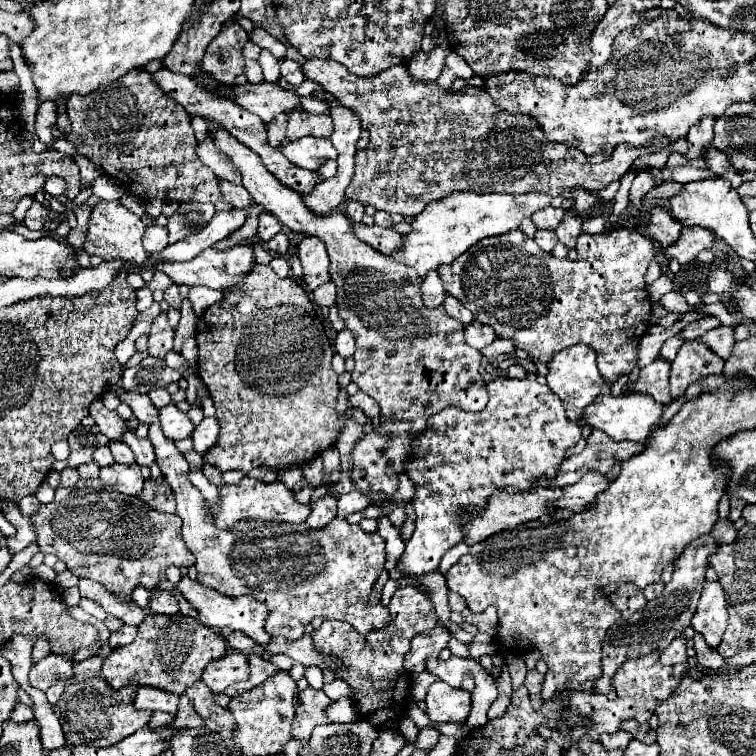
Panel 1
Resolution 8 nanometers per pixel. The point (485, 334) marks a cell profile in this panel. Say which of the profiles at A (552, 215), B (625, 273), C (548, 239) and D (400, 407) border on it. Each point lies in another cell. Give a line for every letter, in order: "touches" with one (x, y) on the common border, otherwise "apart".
A: apart
B: touches (489, 326)
C: apart
D: touches (467, 342)

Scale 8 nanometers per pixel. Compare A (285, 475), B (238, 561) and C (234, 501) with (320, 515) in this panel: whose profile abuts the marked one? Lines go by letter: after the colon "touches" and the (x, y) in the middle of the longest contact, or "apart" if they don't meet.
A: apart
B: touches (318, 528)
C: touches (309, 513)

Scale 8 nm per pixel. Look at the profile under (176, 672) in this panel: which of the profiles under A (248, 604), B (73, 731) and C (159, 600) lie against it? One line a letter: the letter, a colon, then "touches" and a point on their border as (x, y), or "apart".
A: touches (207, 625)
B: touches (117, 688)
C: touches (162, 613)

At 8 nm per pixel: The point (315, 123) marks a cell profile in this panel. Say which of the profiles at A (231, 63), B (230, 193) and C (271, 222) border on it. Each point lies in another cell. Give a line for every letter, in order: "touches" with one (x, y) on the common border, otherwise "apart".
A: apart
B: apart
C: apart

